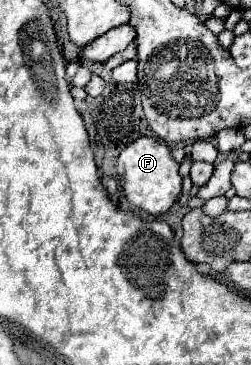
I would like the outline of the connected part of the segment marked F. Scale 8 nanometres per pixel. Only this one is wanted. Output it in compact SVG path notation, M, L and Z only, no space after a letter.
M154 136L138 138L130 146L126 146L116 160L116 174L130 208L146 212L146 214L154 214L154 216L168 212L172 204L178 200L178 194L182 190L178 168L180 166L172 158L168 146Z

